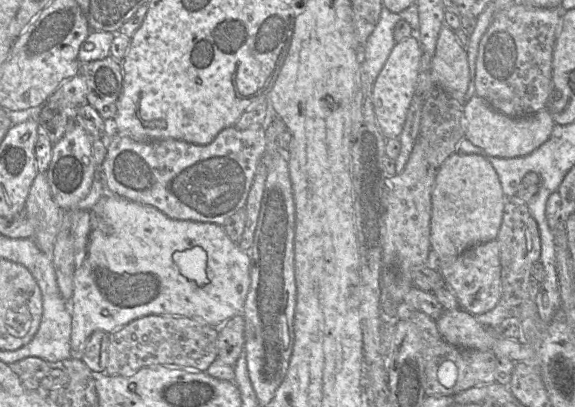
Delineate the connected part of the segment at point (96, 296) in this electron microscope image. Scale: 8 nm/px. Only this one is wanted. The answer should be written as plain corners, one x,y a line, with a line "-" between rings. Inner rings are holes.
107,193
92,208
87,209
85,204
81,206
80,219
75,230
74,289
70,300
72,315
71,356
81,359
85,344
93,332
104,331
111,334
117,328
122,328
135,319
148,315
187,317
201,325
214,328
219,332
224,323
235,315
242,313
250,283
249,254
241,250
237,243
230,240
221,225
172,219
155,207
129,201
128,199

